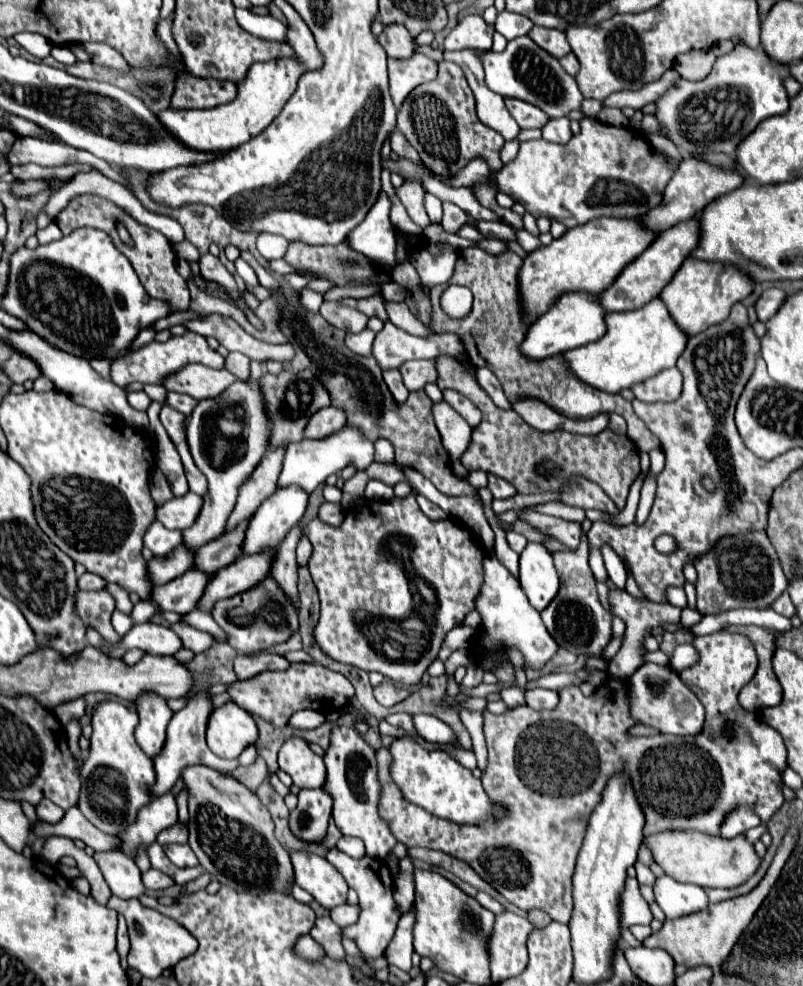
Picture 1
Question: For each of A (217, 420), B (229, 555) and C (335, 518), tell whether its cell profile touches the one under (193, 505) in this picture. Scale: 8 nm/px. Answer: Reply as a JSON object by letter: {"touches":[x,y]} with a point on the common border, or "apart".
{"A":{"touches":[198,515]},"B":"apart","C":"apart"}

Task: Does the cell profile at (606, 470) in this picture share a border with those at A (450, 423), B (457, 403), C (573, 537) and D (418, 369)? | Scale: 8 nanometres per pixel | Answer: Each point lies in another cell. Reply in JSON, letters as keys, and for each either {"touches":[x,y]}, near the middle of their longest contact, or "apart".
{"A":{"touches":[468,444]},"B":{"touches":[469,401]},"C":"apart","D":{"touches":[437,371]}}

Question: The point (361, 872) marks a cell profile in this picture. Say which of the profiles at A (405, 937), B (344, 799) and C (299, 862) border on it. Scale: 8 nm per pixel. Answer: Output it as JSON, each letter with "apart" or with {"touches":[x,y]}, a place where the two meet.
{"A":{"touches":[393,934]},"B":{"touches":[374,858]},"C":{"touches":[337,871]}}

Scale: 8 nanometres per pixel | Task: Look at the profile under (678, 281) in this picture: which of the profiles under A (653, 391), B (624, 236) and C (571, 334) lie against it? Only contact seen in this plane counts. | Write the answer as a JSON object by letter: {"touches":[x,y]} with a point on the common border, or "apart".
{"A":"apart","B":"apart","C":"apart"}

